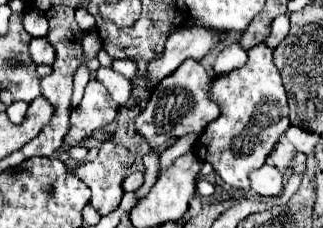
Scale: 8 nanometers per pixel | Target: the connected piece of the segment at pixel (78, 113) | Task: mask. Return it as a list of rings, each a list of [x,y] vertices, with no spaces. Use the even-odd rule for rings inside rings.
[[[91,80],[85,88],[81,104],[71,112],[71,128],[65,136],[65,142],[71,146],[83,144],[93,130],[111,124],[117,112],[119,106],[117,102],[113,102],[113,98],[109,98],[105,86],[101,86],[101,82],[97,80]]]

